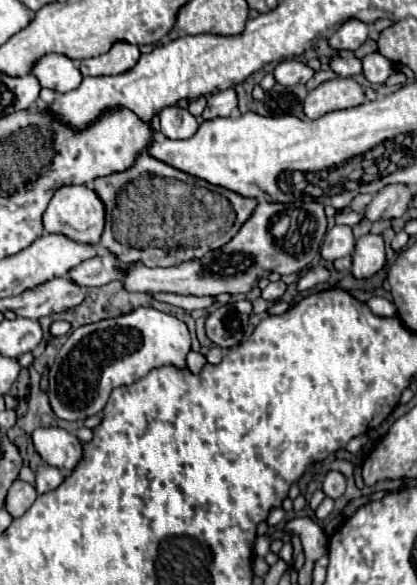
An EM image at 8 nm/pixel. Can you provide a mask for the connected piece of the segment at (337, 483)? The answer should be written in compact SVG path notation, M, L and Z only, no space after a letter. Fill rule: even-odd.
M330 471L322 483L322 491L330 497L330 499L338 499L344 495L346 491L346 479L340 471Z

